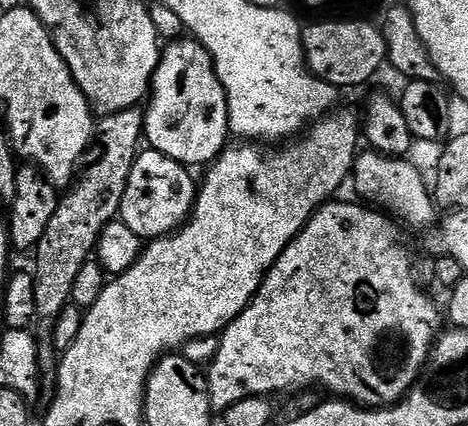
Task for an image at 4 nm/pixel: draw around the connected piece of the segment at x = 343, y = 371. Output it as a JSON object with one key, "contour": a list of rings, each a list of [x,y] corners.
{"contour":[[[330,201],[325,206],[318,209],[313,216],[309,218],[309,224],[297,234],[297,236],[287,245],[287,249],[283,249],[283,253],[275,261],[275,265],[265,275],[265,280],[261,282],[261,288],[257,290],[257,296],[253,298],[252,303],[239,316],[235,321],[231,321],[229,326],[224,331],[220,332],[219,338],[221,344],[219,345],[219,353],[215,353],[215,361],[208,364],[207,367],[207,378],[209,380],[209,399],[213,402],[214,408],[224,409],[235,405],[235,401],[243,401],[244,399],[252,399],[254,397],[274,397],[280,391],[301,391],[304,387],[326,387],[330,391],[330,396],[340,397],[342,400],[356,403],[366,409],[376,409],[379,407],[391,407],[393,404],[398,403],[400,399],[405,398],[408,395],[409,390],[413,387],[414,383],[421,378],[421,372],[425,370],[425,364],[429,361],[429,353],[433,350],[433,344],[437,342],[439,338],[439,330],[437,326],[440,325],[441,319],[443,323],[443,315],[437,312],[437,307],[424,295],[423,292],[417,288],[417,283],[413,280],[413,267],[409,264],[409,251],[405,248],[405,243],[401,240],[402,228],[398,226],[396,222],[388,214],[382,213],[380,210],[374,209],[369,205],[362,205],[360,202],[357,203],[337,203],[338,201]]]}

